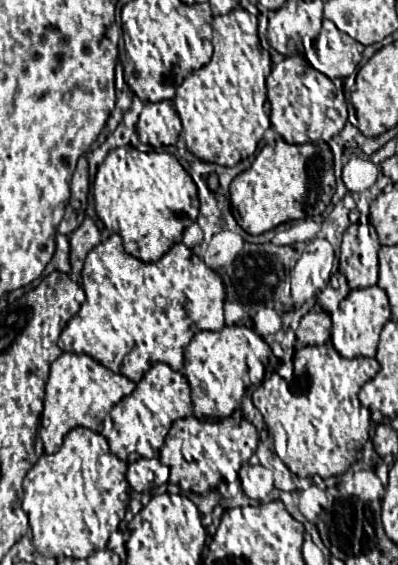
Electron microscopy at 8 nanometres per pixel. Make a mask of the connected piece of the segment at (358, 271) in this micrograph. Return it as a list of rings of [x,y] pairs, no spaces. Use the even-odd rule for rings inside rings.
[[[352,223],[344,231],[340,246],[339,271],[346,275],[352,289],[370,287],[378,281],[378,259],[364,259],[358,239],[358,225]]]

